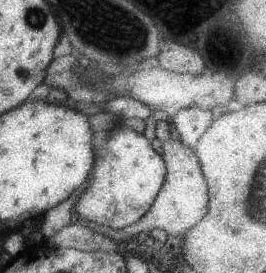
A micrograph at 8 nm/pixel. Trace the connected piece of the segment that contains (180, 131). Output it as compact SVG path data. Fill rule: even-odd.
M197 106L195 108L181 108L170 118L171 126L177 132L179 140L191 148L199 140L199 136L207 130L211 121L211 112L201 110Z

